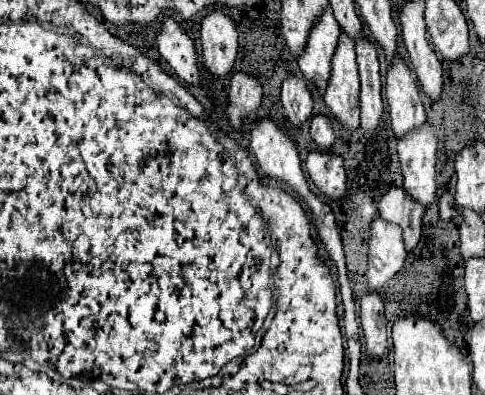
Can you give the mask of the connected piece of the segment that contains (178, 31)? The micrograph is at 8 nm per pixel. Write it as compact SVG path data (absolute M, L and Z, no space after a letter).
M171 16L163 18L163 26L157 32L157 46L159 46L161 56L169 62L169 66L175 70L175 74L183 82L193 84L193 86L203 84L193 40Z

